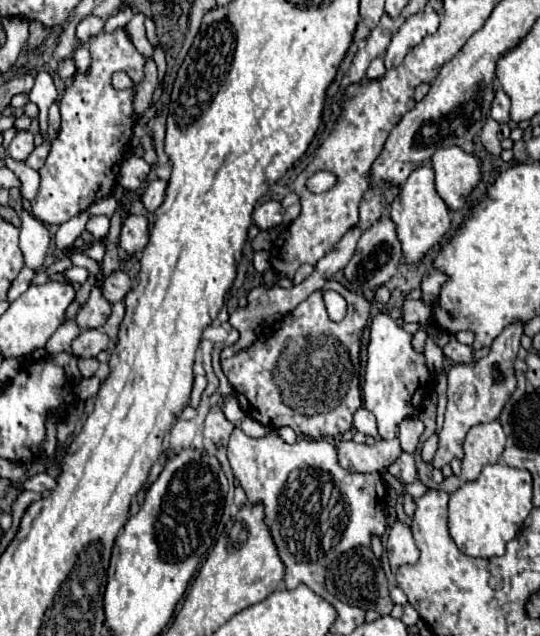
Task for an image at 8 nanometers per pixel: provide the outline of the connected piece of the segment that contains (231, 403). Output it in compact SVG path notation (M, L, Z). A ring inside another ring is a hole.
M229 396L229 398L225 400L225 404L223 404L223 414L225 414L225 418L227 418L231 424L235 424L235 426L239 426L239 424L243 422L243 418L245 418L245 412L241 412L235 396Z

